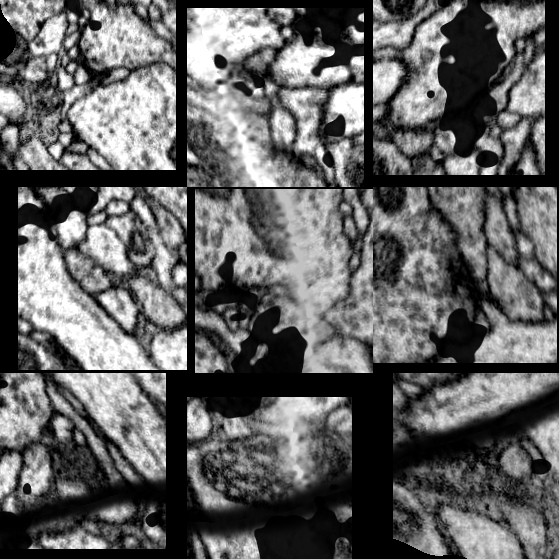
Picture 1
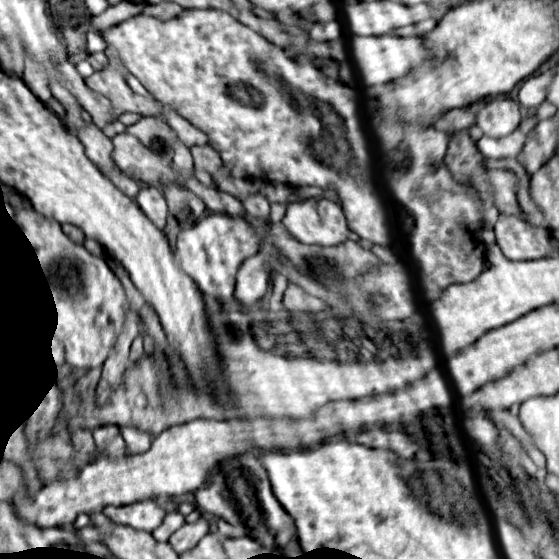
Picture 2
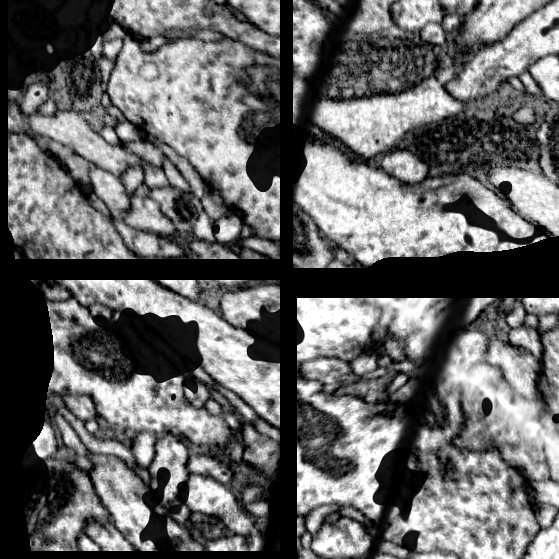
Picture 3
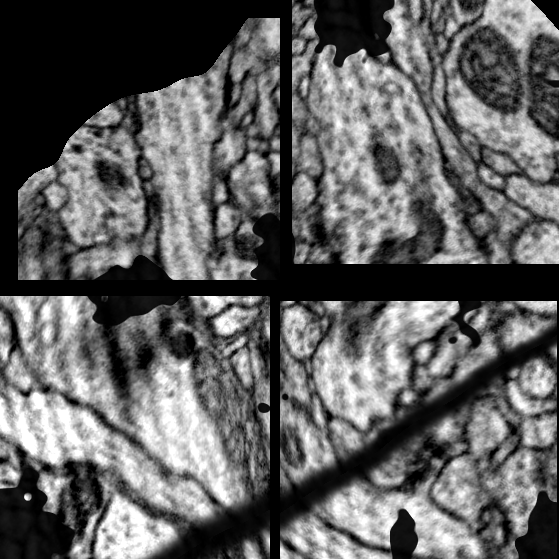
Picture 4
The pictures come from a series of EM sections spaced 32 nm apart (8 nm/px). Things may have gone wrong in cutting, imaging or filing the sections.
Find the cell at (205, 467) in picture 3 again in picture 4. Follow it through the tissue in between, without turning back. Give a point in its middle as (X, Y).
(15, 374)

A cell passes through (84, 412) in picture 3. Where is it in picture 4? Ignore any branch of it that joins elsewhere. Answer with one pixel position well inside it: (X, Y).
(56, 195)

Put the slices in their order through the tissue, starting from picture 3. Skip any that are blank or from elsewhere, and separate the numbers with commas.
3, 1, 2, 4

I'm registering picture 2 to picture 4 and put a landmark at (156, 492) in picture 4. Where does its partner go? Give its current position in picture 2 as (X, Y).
(302, 435)

